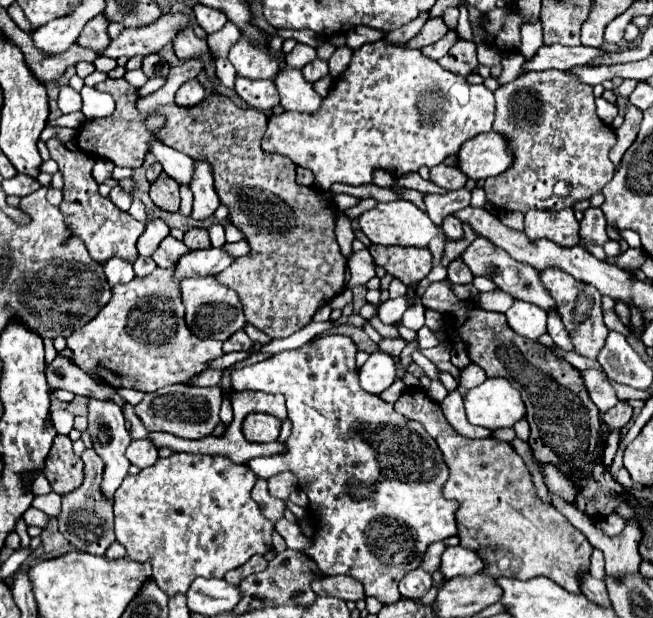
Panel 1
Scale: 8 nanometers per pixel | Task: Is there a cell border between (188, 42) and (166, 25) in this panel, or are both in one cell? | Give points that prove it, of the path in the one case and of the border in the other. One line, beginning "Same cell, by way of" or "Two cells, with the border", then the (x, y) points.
Two cells, with the border (171, 44), (173, 37), (176, 37), (176, 34), (182, 28), (187, 28), (188, 26)

